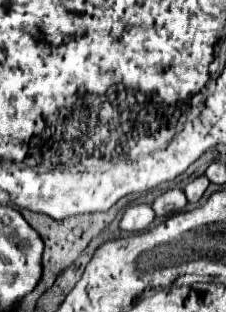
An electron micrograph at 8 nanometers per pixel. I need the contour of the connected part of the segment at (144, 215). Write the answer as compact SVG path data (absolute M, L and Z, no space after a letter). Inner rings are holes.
M136 204L124 212L120 220L120 228L126 232L142 232L154 222L154 218L156 214L150 204Z

